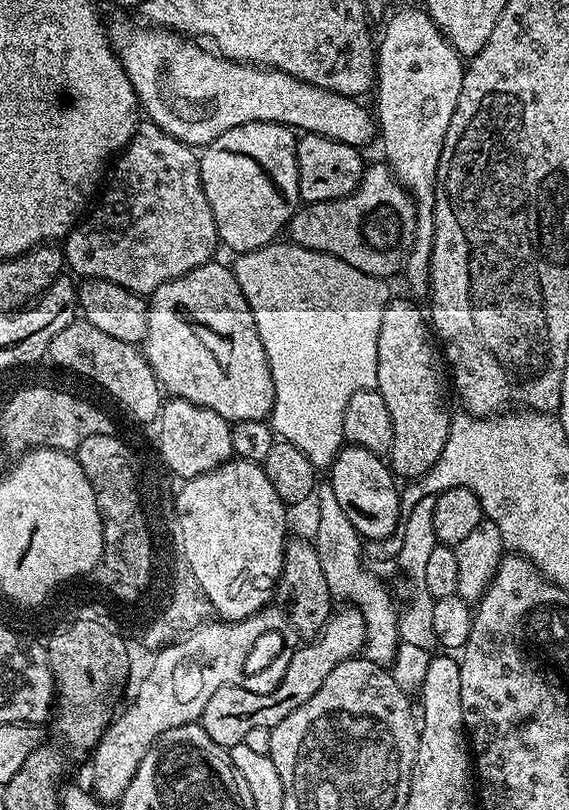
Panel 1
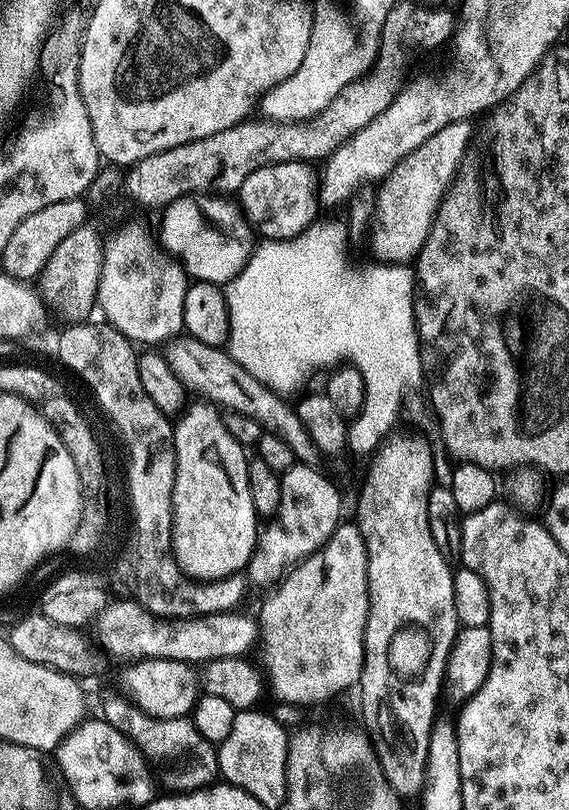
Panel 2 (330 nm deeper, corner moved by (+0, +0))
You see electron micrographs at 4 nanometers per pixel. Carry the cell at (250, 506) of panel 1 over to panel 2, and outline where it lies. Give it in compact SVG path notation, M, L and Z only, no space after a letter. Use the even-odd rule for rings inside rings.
M200 398L197 404L189 403L179 413L172 433L176 447L176 482L172 491L174 551L180 568L193 579L205 582L243 573L243 568L253 563L258 539L258 513L250 496L248 477L250 456L244 453L247 452L245 445L239 444L225 426L224 418L225 413L215 403Z

